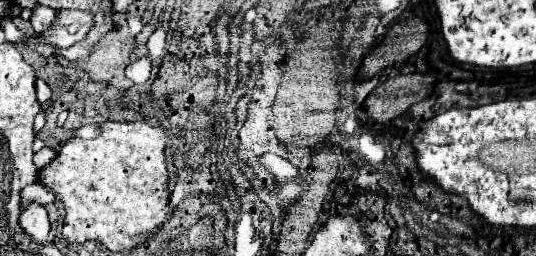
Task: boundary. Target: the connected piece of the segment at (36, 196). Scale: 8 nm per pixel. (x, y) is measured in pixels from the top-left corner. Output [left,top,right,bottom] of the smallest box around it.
[21,184,53,208]

